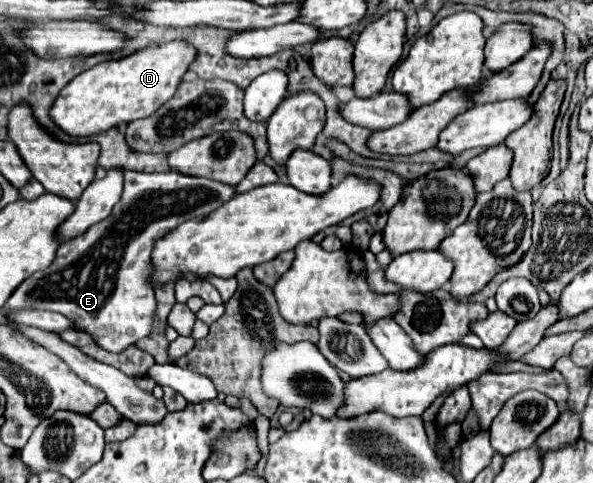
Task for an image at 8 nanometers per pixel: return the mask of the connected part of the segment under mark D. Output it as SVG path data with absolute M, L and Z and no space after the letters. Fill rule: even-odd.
M176 39L160 45L148 45L122 59L102 61L76 75L66 89L62 89L50 115L60 129L74 137L88 137L110 127L124 127L130 121L150 117L176 93L182 83L182 75L194 59L194 45Z

